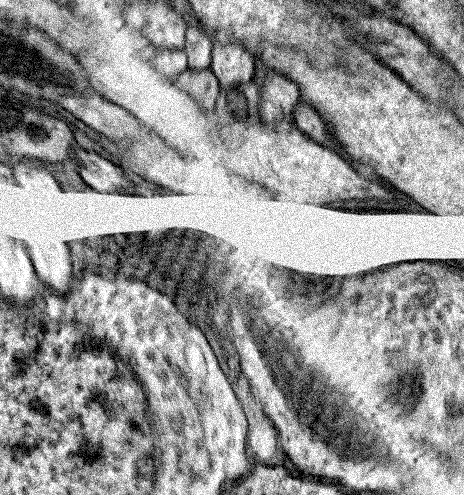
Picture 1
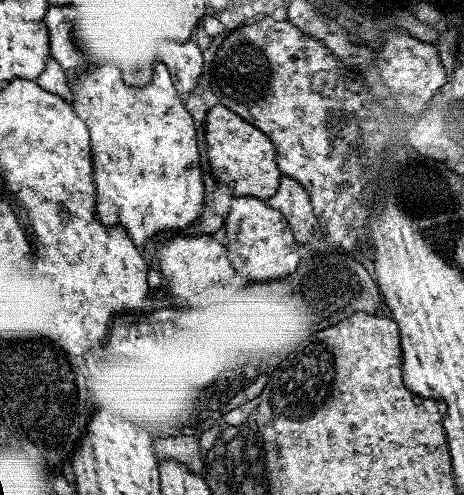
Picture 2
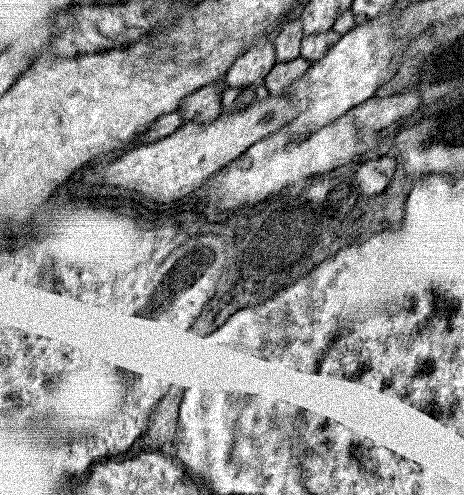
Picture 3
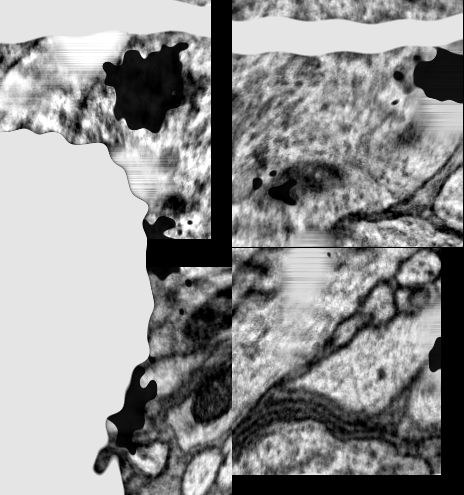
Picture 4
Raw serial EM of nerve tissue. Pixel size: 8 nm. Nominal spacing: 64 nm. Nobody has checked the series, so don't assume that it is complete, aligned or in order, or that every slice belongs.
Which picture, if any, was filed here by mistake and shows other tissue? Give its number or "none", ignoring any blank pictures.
2

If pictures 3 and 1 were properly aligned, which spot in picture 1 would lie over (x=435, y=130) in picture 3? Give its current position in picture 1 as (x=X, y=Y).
(x=25, y=117)

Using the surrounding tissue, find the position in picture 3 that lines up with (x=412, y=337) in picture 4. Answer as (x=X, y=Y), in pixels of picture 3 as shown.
(x=236, y=129)

